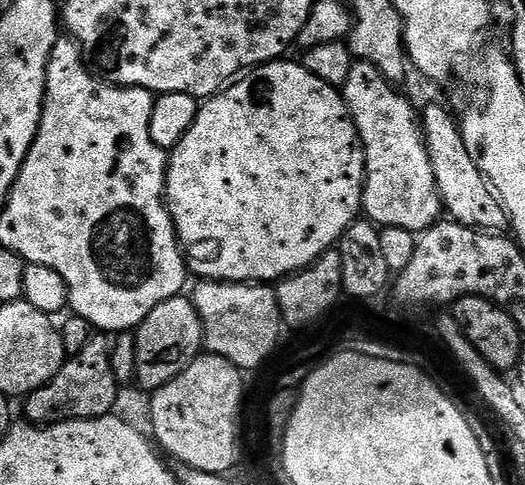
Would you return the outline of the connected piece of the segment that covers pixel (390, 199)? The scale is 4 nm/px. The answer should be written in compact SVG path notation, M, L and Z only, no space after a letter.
M355 61L341 94L363 142L367 173L363 180L362 214L379 227L422 233L440 222L443 198L439 196L427 144L423 141L420 112L399 90L372 63Z

